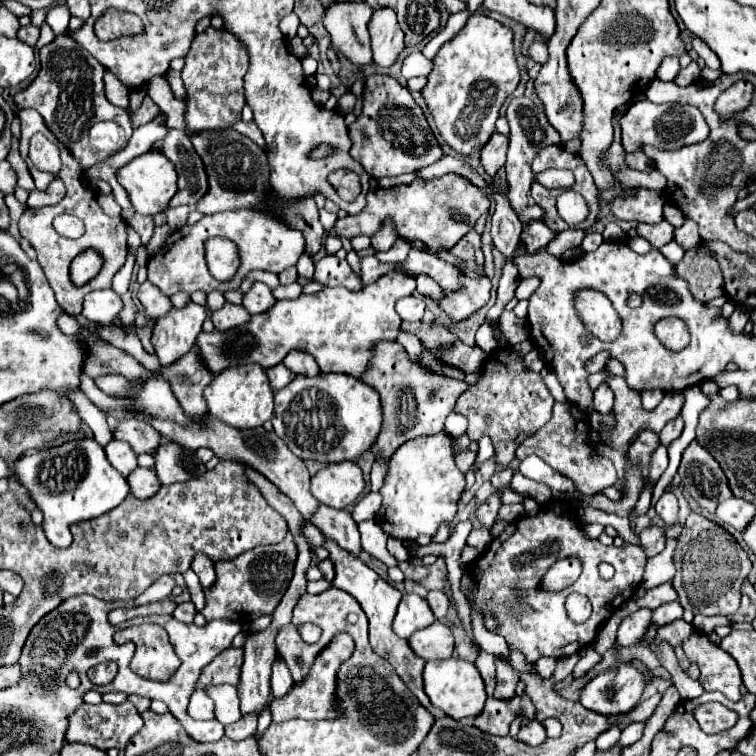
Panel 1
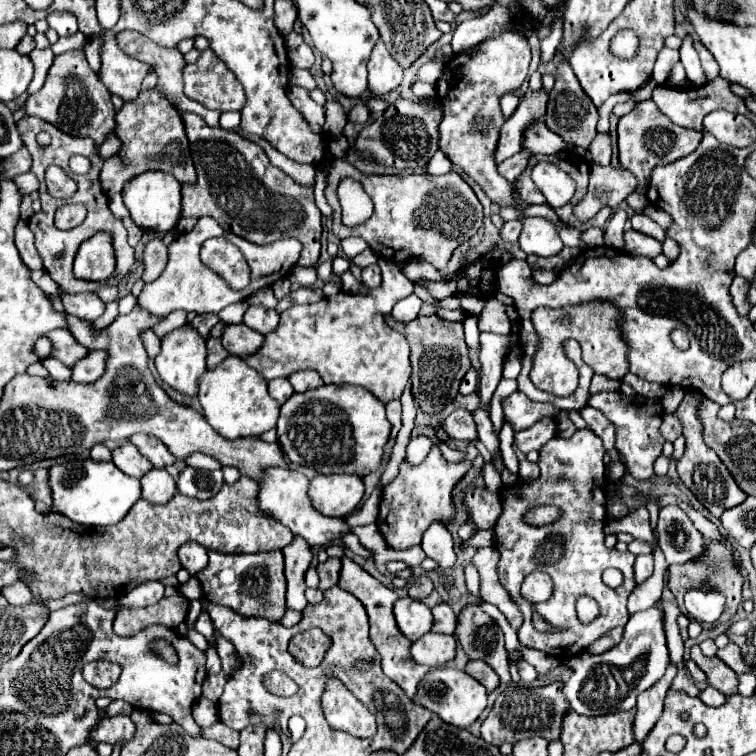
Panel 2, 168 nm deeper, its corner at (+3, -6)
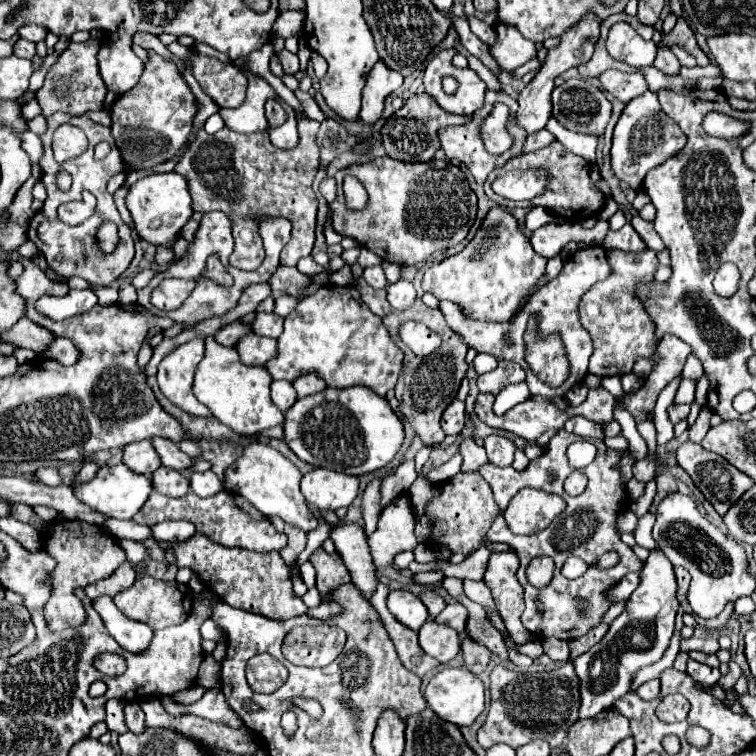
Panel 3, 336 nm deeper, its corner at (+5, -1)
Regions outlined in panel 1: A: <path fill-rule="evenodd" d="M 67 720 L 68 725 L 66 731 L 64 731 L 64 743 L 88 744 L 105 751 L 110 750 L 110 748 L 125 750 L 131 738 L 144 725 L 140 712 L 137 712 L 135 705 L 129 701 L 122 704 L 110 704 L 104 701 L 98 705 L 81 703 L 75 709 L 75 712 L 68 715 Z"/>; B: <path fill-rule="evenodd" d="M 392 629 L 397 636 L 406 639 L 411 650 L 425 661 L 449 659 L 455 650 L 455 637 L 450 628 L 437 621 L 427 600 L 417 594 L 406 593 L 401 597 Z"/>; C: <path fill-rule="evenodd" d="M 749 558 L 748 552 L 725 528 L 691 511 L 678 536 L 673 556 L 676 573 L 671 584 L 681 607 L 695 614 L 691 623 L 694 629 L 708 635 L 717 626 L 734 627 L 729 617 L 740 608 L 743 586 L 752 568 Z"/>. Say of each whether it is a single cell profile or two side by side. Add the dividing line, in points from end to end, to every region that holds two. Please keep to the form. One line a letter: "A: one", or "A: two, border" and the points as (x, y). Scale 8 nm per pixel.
A: one
B: two, border (436, 621), (416, 629), (405, 638)
C: two, border (695, 614), (700, 611), (705, 615), (724, 615), (728, 617)

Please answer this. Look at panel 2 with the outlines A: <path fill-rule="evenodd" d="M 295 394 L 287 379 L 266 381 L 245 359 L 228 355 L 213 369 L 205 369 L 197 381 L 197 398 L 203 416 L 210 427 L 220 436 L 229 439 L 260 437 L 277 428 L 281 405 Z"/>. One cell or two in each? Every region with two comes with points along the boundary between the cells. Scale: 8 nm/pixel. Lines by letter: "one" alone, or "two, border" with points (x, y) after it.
A: two, border (268, 381), (267, 392), (280, 405)

